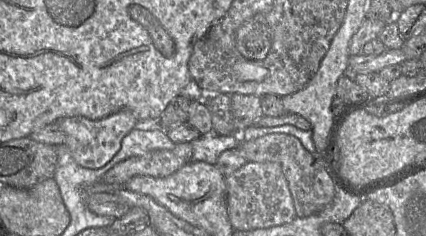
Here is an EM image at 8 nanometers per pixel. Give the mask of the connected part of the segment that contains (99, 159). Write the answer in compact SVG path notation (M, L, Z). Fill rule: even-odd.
M123 109L99 120L85 117L68 117L55 121L65 134L64 145L67 146L75 162L89 169L99 169L105 166L121 148L123 138L135 128L138 122L136 116Z

